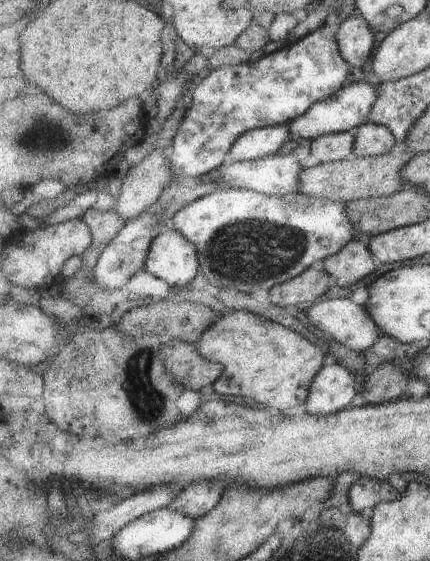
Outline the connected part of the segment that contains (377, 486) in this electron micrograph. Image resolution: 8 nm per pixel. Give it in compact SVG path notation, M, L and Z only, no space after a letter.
M359 475L347 493L352 509L356 513L371 513L383 501L397 501L401 495L389 485L388 481L371 479Z

